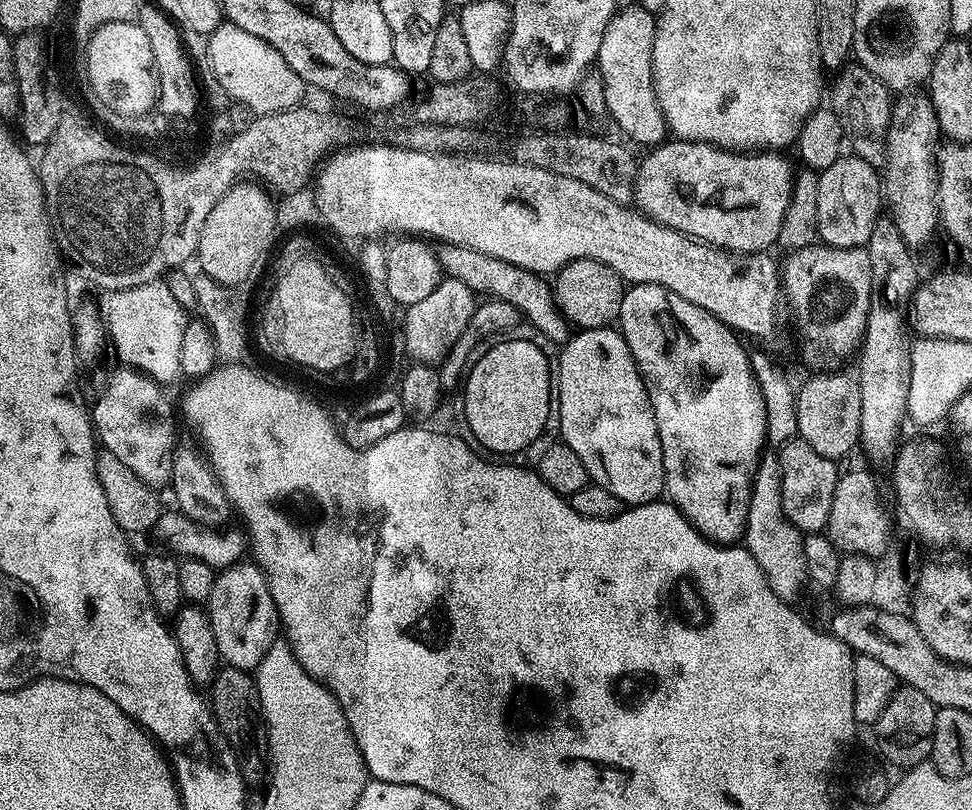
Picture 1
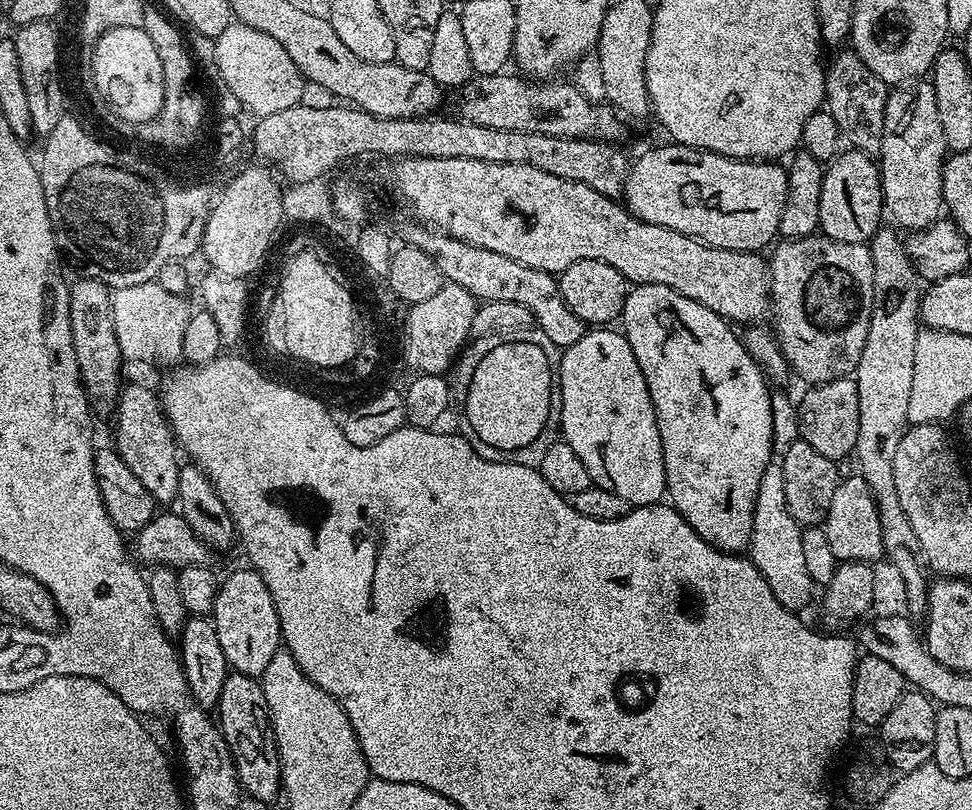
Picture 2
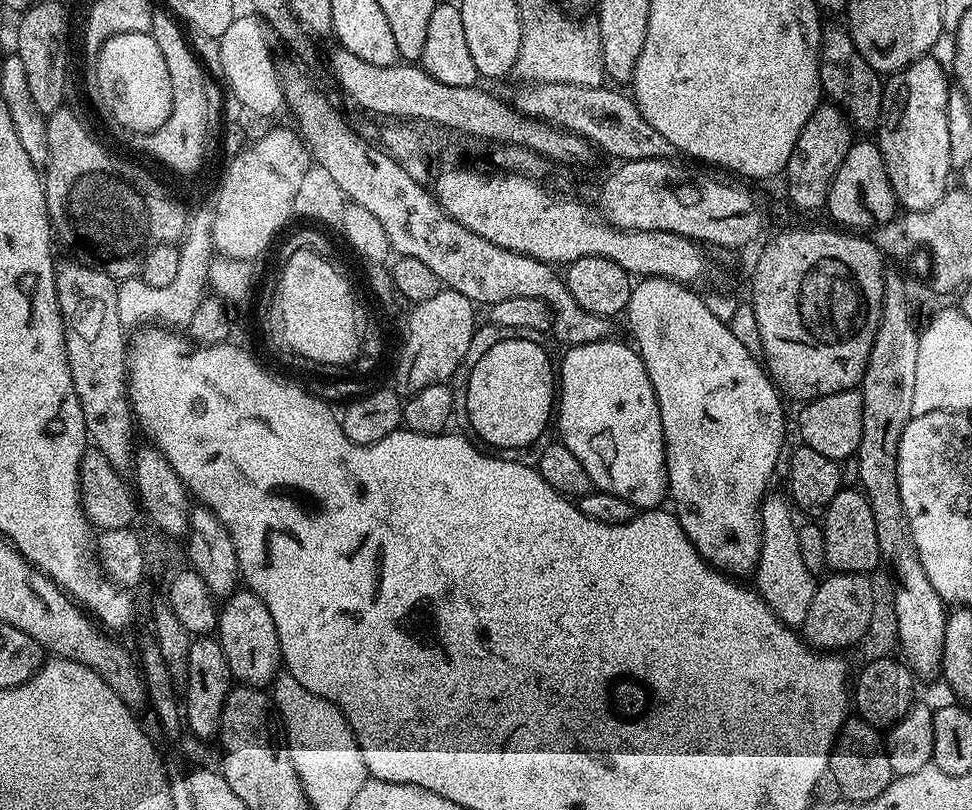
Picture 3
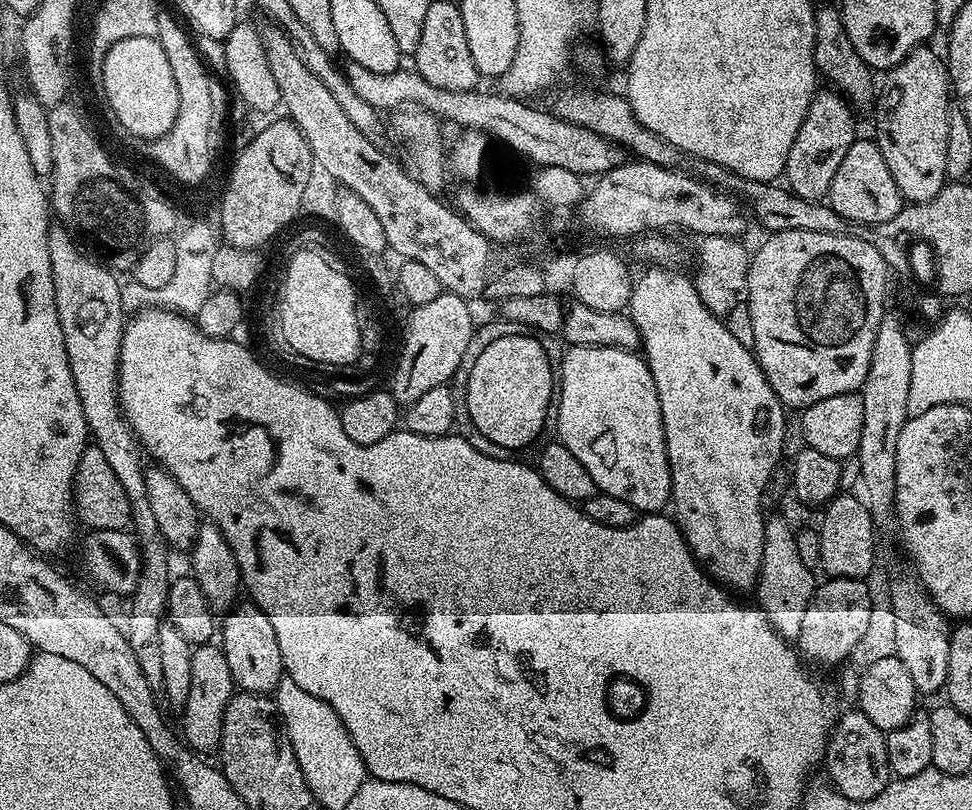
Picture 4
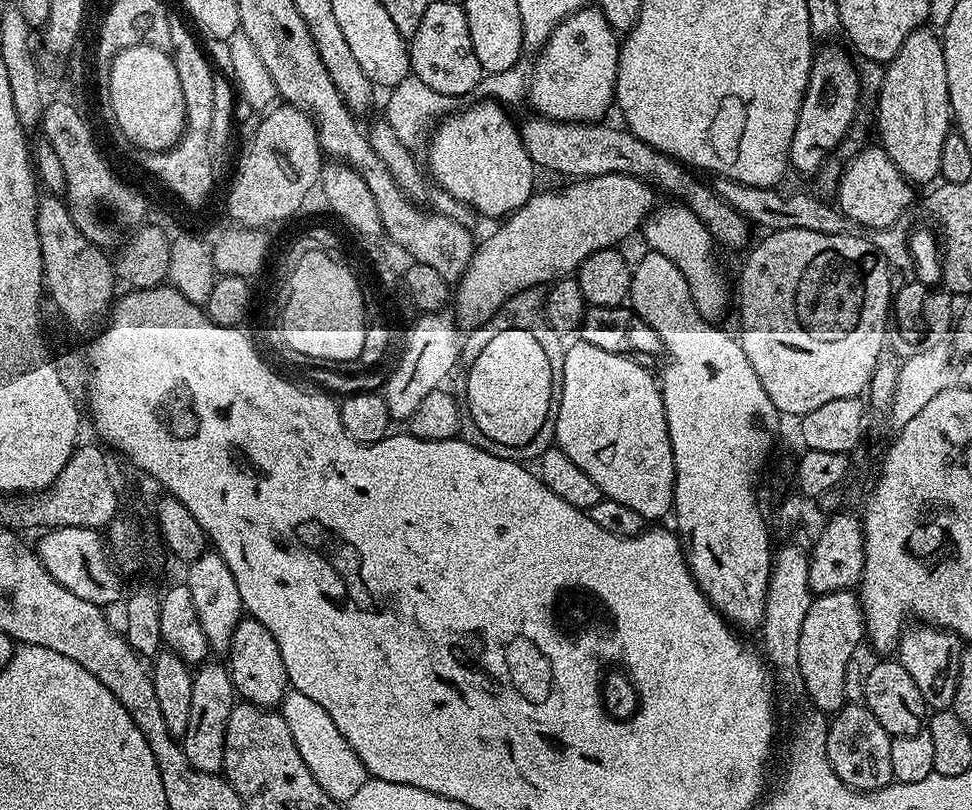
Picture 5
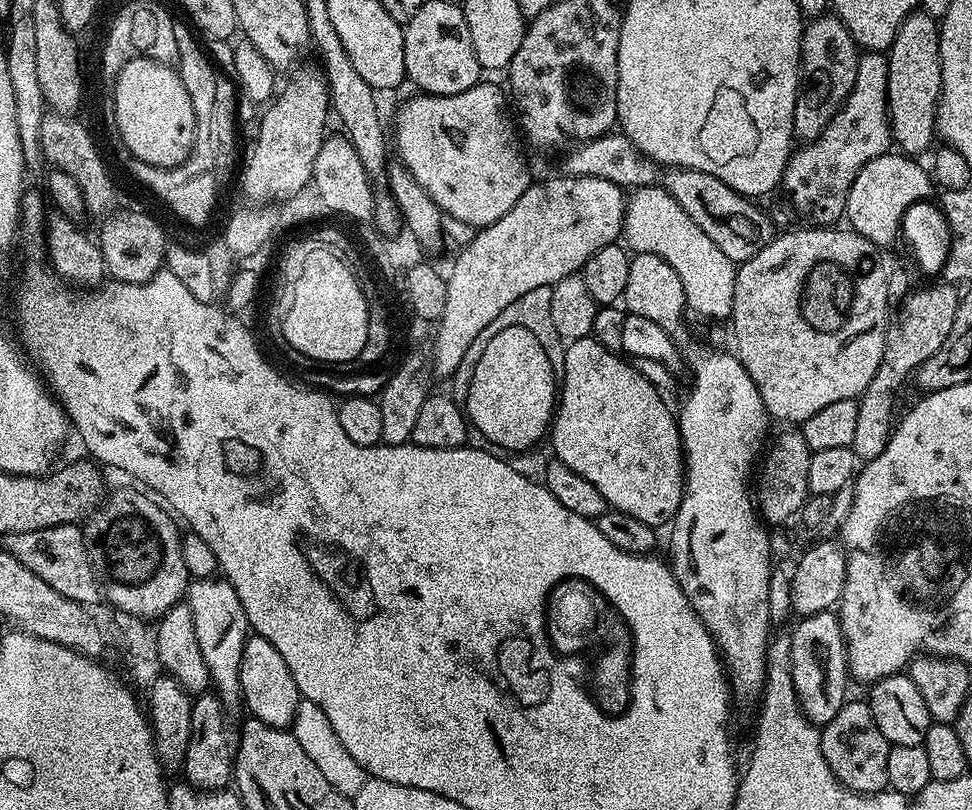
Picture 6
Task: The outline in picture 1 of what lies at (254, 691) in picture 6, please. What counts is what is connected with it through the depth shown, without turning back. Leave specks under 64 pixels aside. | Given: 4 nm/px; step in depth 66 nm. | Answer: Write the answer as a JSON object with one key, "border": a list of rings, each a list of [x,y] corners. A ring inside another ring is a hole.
{"border":[[[241,562],[217,575],[206,601],[206,611],[218,638],[221,661],[230,668],[255,670],[278,638],[278,617],[267,578],[252,562]]]}

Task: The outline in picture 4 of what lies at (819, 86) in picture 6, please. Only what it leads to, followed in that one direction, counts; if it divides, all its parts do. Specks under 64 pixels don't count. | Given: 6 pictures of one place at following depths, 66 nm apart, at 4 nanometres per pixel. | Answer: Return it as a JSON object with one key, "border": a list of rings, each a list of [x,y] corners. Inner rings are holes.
{"border":[[[817,91],[810,102],[810,110],[806,110],[806,118],[798,130],[798,138],[794,138],[794,146],[790,146],[782,173],[783,179],[788,179],[786,184],[791,192],[806,200],[823,201],[827,197],[834,174],[838,174],[838,166],[842,166],[842,158],[846,158],[846,150],[858,139],[857,113],[852,105],[839,92],[827,91]]]}

